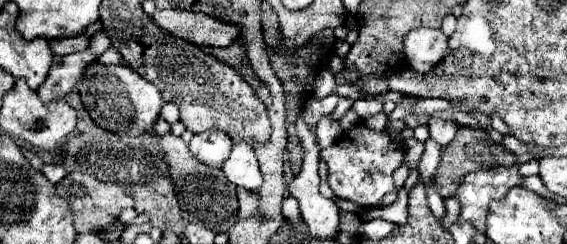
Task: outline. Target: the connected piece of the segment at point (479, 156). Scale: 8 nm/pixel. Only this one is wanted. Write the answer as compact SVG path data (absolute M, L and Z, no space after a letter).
M460 127L456 137L452 139L452 143L448 143L446 147L442 147L442 155L440 155L440 165L436 169L434 175L434 185L438 189L438 193L442 197L454 197L456 195L456 187L460 185L460 179L468 173L468 171L476 171L476 169L492 169L492 167L512 167L516 165L516 155L510 153L504 145L494 143L486 131L480 129L470 129L470 127Z

